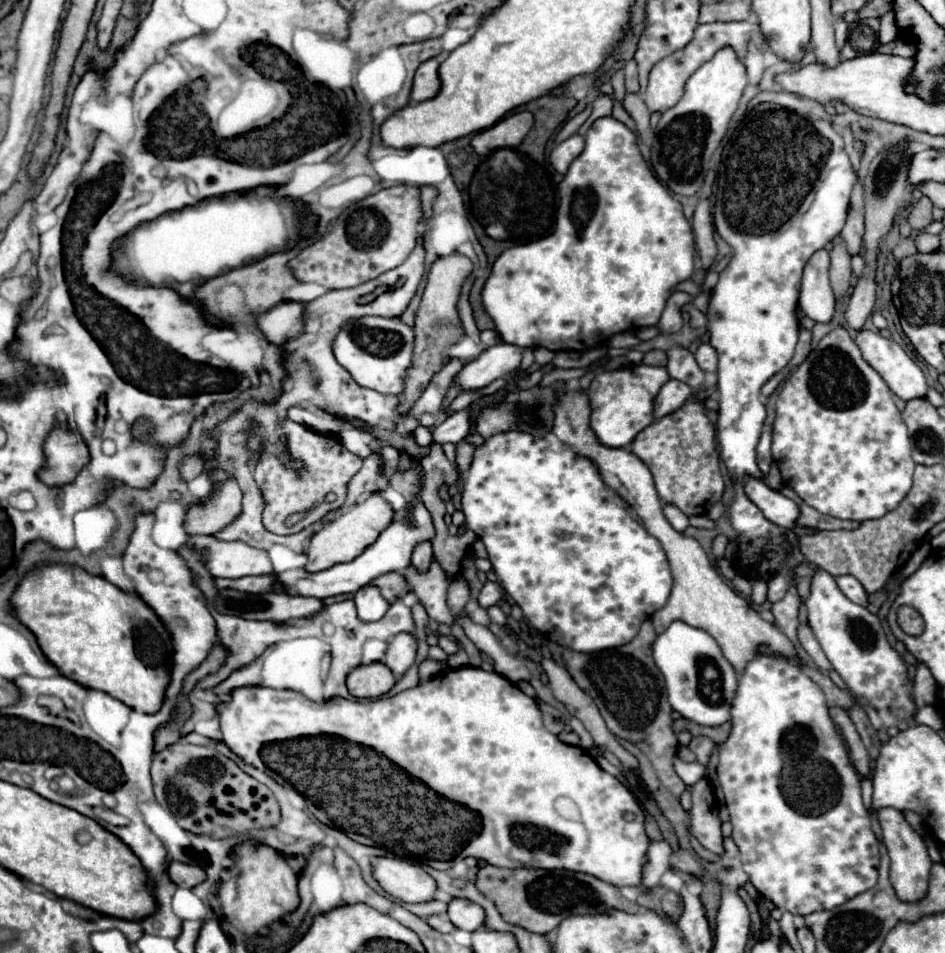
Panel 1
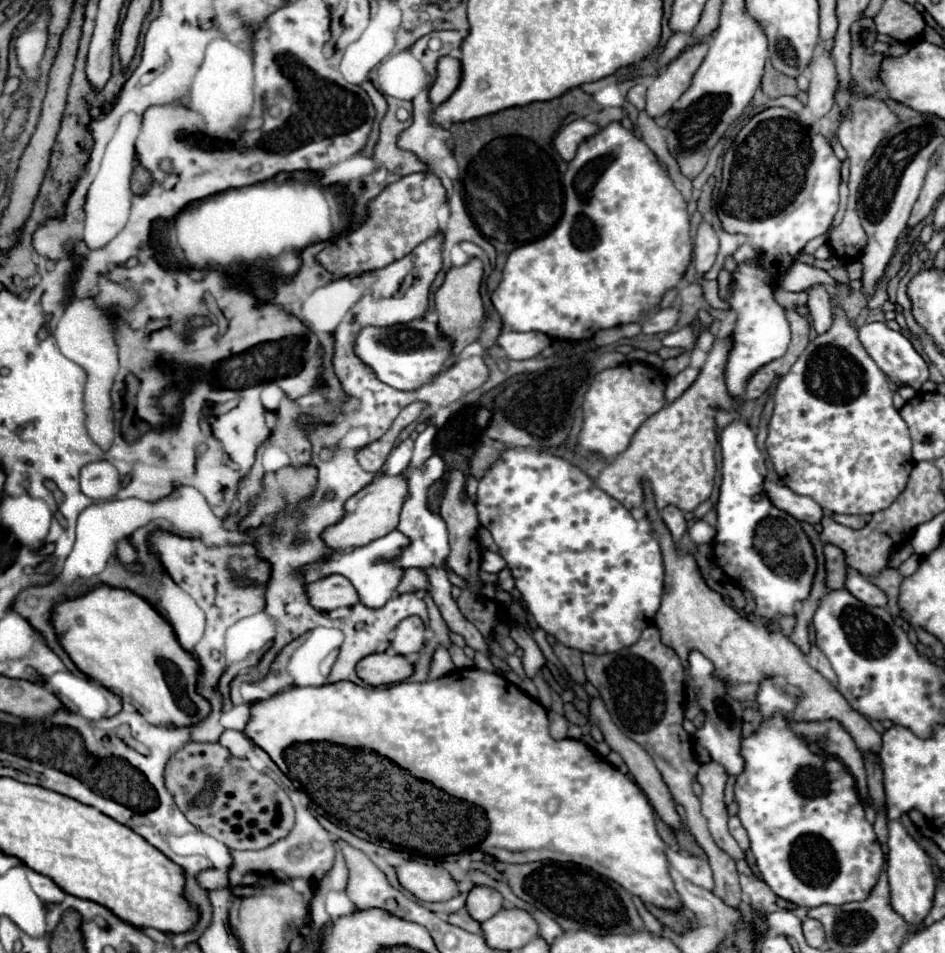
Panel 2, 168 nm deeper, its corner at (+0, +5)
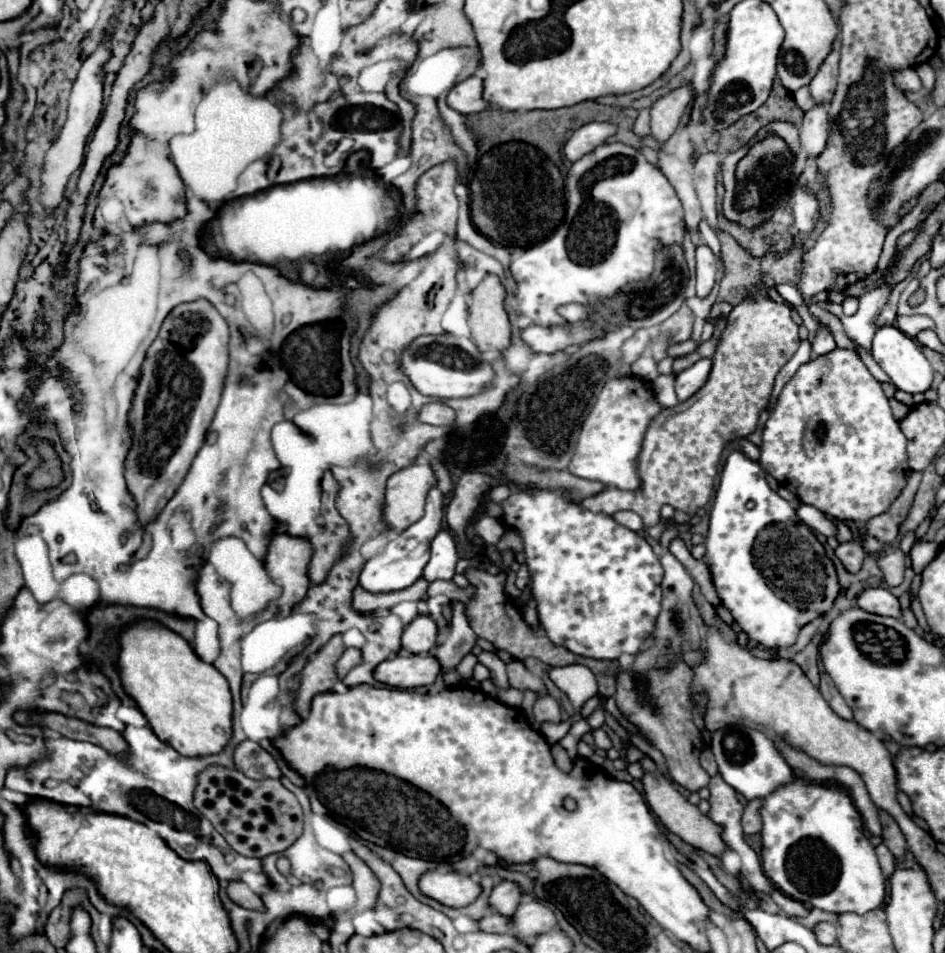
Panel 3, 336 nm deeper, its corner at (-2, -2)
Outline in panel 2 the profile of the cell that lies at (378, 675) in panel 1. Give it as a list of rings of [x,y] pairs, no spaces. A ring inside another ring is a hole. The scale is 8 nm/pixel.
[[[374,653],[364,657],[356,665],[356,673],[368,685],[380,687],[380,685],[392,685],[392,683],[400,683],[408,679],[414,673],[414,665],[400,655]]]

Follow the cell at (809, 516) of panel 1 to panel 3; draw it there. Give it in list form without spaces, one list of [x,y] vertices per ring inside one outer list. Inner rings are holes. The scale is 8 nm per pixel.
[[[912,472],[906,488],[896,498],[896,502],[890,506],[890,510],[884,512],[882,516],[876,516],[876,518],[870,518],[868,522],[864,522],[864,528],[866,528],[868,536],[874,536],[874,538],[878,538],[880,542],[886,542],[886,544],[896,540],[898,528],[906,520],[908,510],[910,510],[912,500],[914,500],[914,494],[920,486],[920,478],[922,478],[920,472]]]

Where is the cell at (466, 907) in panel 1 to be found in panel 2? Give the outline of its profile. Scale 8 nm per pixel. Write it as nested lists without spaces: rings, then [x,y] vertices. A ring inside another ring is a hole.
[[[474,887],[470,893],[468,893],[468,901],[466,901],[466,909],[468,913],[476,919],[476,921],[486,921],[488,917],[496,915],[500,909],[502,909],[502,895],[492,889],[492,887]]]

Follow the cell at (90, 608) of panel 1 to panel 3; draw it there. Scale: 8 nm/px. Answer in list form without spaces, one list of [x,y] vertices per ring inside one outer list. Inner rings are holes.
[[[138,620],[130,626],[124,626],[120,632],[120,652],[114,666],[120,674],[124,692],[138,704],[150,728],[162,742],[168,742],[176,752],[182,752],[182,756],[206,756],[222,752],[224,744],[232,736],[230,688],[226,678],[212,664],[202,662],[180,634],[154,620]]]

